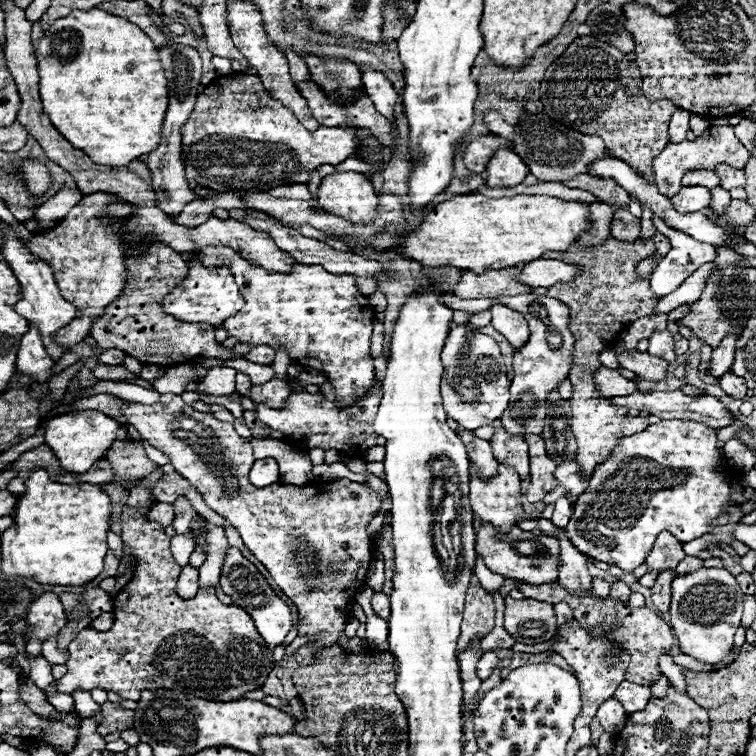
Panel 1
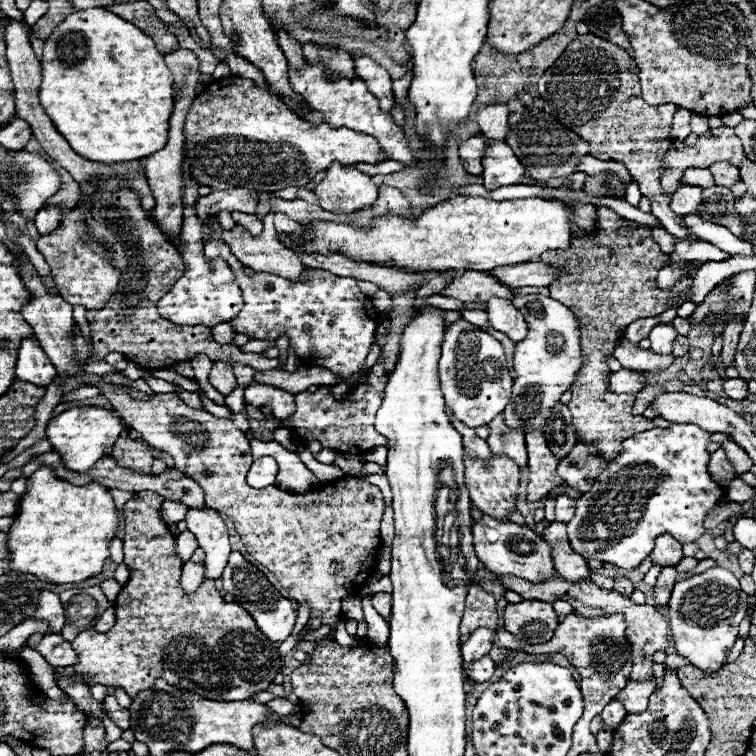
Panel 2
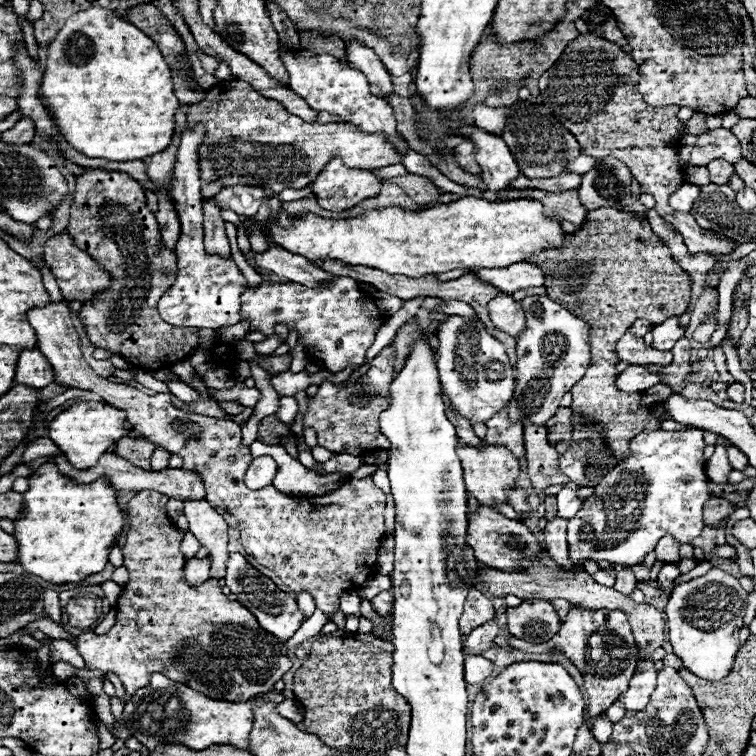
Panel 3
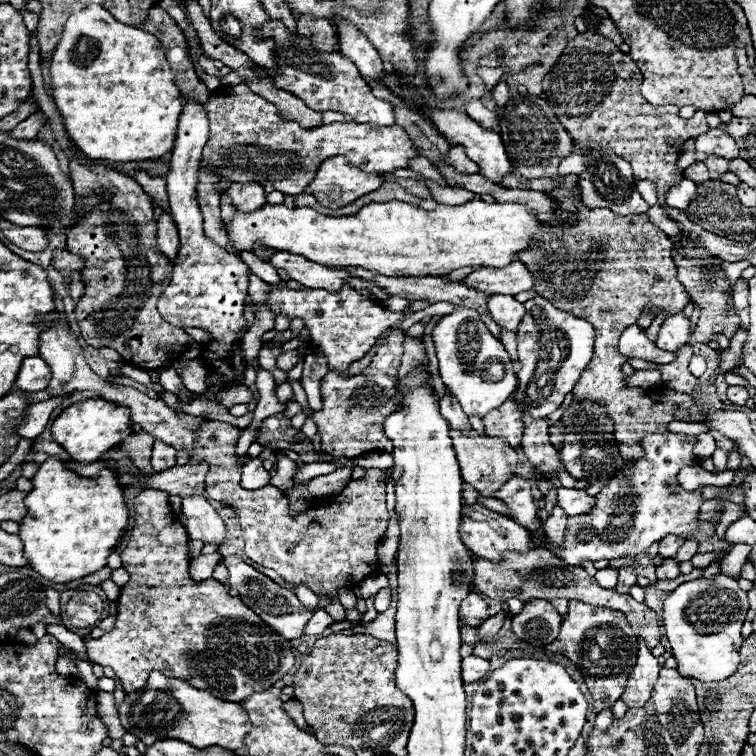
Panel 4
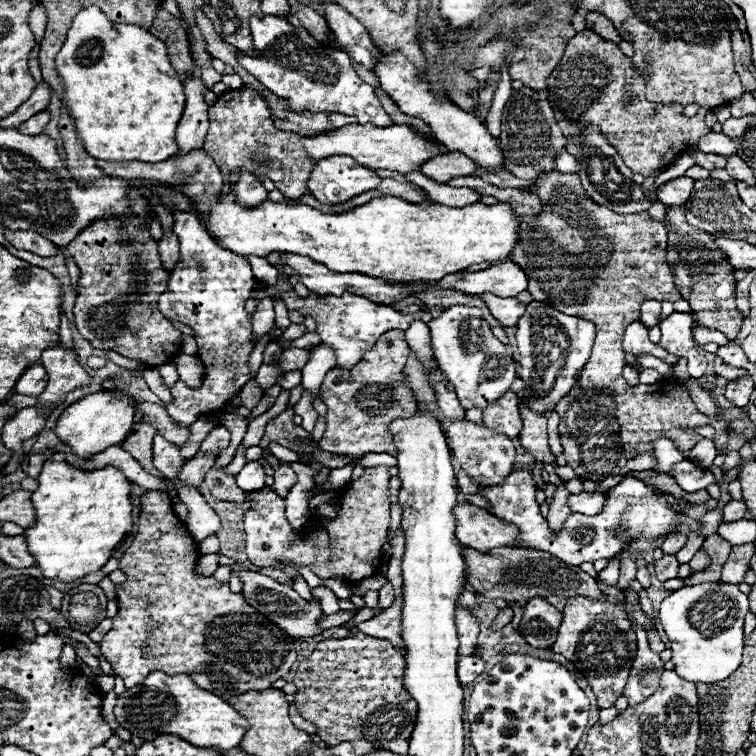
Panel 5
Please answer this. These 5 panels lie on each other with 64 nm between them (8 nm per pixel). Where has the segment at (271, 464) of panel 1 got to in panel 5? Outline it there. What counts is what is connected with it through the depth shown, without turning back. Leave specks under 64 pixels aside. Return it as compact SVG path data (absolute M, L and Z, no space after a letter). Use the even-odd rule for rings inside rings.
M256 460L246 462L246 466L236 474L236 482L246 492L254 492L254 490L264 488L266 486L266 474L264 474L262 464Z

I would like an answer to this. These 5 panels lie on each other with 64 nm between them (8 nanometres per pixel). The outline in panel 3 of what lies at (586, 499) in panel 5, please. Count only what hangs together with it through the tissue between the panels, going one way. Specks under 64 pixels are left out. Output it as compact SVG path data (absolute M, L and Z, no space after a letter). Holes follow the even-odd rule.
M562 488L556 494L556 498L558 498L558 516L564 520L570 520L582 506L582 498L578 498L570 488Z

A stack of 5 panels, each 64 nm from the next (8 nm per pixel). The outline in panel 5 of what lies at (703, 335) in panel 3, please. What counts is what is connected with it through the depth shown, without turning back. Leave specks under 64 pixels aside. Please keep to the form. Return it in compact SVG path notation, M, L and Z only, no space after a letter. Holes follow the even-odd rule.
M668 208L668 264L674 272L674 284L682 292L684 300L690 302L692 312L696 312L696 322L704 328L724 332L728 340L734 340L742 326L742 316L736 310L734 288L736 278L732 276L732 266L726 256L714 248L712 234L702 232L686 222L684 208Z

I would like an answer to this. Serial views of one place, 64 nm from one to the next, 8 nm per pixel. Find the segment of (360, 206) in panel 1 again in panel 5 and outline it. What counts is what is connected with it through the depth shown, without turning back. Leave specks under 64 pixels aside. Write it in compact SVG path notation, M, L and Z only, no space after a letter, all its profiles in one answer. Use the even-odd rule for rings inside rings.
M330 156L316 162L308 188L318 202L334 206L378 188L380 182L376 172L360 168L350 156Z

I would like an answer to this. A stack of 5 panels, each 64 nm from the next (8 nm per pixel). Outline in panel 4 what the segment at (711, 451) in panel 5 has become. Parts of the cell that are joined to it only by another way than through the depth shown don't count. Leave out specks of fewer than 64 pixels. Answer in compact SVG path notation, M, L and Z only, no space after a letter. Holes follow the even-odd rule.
M704 432L704 434L698 434L698 444L694 448L694 454L704 460L704 458L710 458L712 452L716 450L716 444L714 444L714 438L710 432Z

